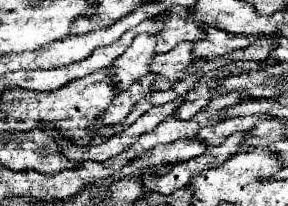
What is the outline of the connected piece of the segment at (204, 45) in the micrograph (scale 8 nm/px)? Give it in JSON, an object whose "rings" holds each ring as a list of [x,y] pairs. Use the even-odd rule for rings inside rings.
{"rings":[[[205,28],[205,38],[197,40],[193,44],[193,50],[191,54],[193,56],[207,56],[207,58],[213,58],[213,56],[223,56],[223,54],[229,54],[237,48],[247,48],[249,44],[249,38],[241,36],[241,34],[227,34],[223,30],[217,30],[217,28]]]}

